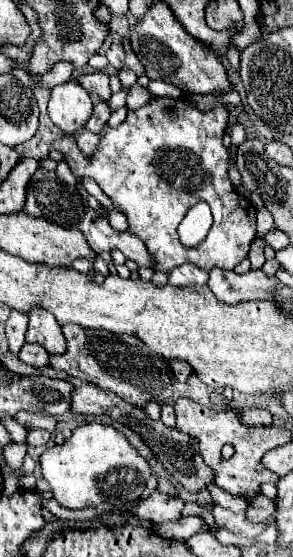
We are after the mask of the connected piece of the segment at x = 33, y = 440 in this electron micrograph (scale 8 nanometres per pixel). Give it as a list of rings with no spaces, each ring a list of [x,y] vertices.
[[[30,430],[28,432],[28,446],[44,446],[50,440],[48,430]]]

